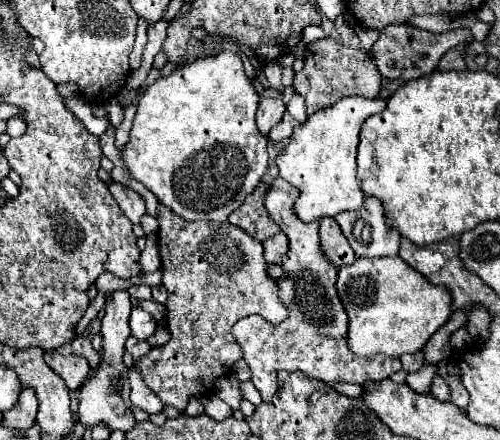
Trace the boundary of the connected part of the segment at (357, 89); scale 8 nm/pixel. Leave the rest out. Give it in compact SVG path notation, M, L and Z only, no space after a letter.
M325 37L321 41L313 41L305 49L305 67L295 73L293 89L297 95L305 99L307 115L313 115L325 107L331 107L341 97L355 95L365 99L375 99L381 89L381 75L373 65L373 59L369 53L361 49L349 49L337 43L331 37Z

